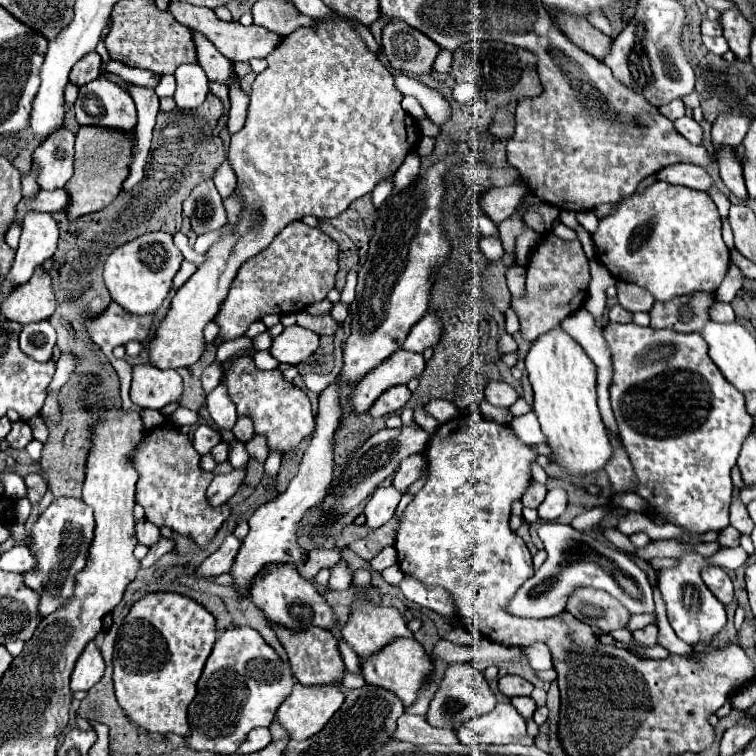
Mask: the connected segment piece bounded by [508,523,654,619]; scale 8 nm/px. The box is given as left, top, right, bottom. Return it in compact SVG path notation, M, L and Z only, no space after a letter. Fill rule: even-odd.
M544 523L538 529L538 535L544 543L544 549L548 553L548 559L544 561L544 565L516 591L516 597L510 601L508 611L516 613L520 617L554 617L558 613L562 613L566 609L566 603L570 599L570 595L578 589L578 587L594 587L594 589L602 589L606 593L610 593L612 597L616 597L620 603L626 605L626 609L630 613L652 613L654 611L654 601L652 601L652 587L644 575L644 571L626 555L620 553L612 547L602 545L600 541L596 541L594 537L576 531L572 525L564 525L564 523ZM598 557L606 557L610 559L620 571L624 571L628 577L634 579L634 583L638 585L642 597L634 599L630 597L618 583L616 579L606 573L600 565L598 565Z

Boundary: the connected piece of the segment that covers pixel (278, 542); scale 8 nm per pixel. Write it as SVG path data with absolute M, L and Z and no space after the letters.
M330 383L318 397L318 415L316 415L316 431L312 435L312 441L308 449L304 451L300 471L298 475L290 481L288 491L282 493L278 499L260 505L252 517L248 519L250 533L242 541L242 547L232 563L230 575L234 581L234 591L240 595L248 597L248 585L250 579L260 571L262 565L266 563L286 563L286 561L296 561L302 563L304 555L302 549L296 541L296 527L304 513L320 503L324 499L324 493L328 491L332 479L334 479L334 465L332 465L332 455L334 455L334 435L342 425L342 407L340 407L340 383Z

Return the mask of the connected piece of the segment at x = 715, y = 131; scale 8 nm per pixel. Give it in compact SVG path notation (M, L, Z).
M720 113L712 123L712 145L732 145L738 147L742 137L748 133L750 121L744 117L732 117L728 113Z

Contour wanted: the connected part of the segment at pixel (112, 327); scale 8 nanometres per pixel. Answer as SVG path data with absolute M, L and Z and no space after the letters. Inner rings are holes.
M112 301L106 313L102 313L92 321L86 321L86 327L92 341L98 343L102 351L110 357L116 345L126 345L128 341L144 341L150 333L152 321L154 315L144 315L144 317L130 315Z

